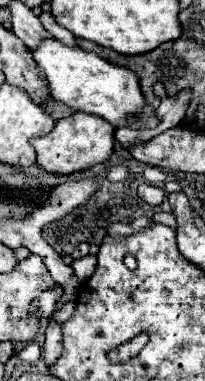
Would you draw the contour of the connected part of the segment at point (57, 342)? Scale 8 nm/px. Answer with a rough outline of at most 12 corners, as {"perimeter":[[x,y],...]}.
{"perimeter":[[48,324],[44,340],[46,364],[62,352],[60,324]]}

